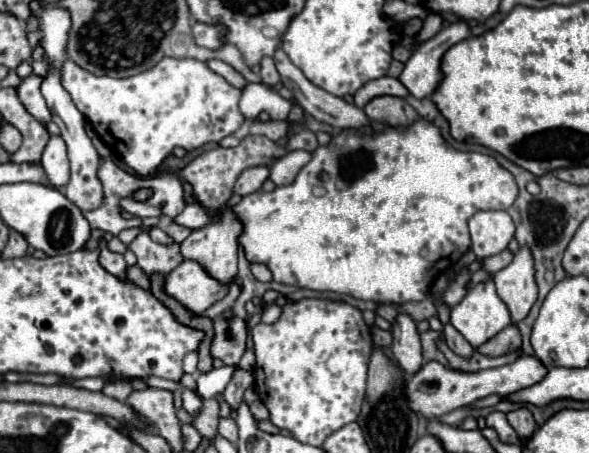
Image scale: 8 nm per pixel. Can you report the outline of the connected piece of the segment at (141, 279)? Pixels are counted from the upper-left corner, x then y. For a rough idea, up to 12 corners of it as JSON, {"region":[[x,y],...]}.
{"region":[[139,265],[127,269],[129,281],[135,285],[149,287],[149,277]]}

